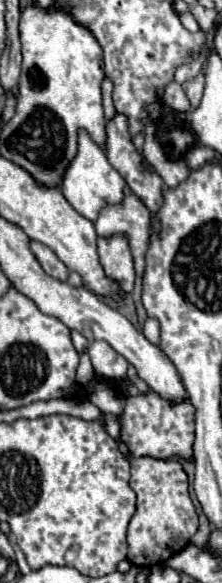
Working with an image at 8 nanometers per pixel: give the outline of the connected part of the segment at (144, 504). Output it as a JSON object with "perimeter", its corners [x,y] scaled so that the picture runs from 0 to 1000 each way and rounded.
{"perimeter":[[[599,784],[590,787],[590,839],[617,846],[617,863],[608,863],[608,883],[581,894],[572,907],[572,931],[581,931],[581,949],[572,959],[608,973],[689,973],[707,966],[752,962],[752,949],[806,949],[860,931],[860,921],[887,914],[896,890],[869,870],[869,859],[851,852],[851,825],[824,798],[788,787],[698,787],[698,784]]]}

